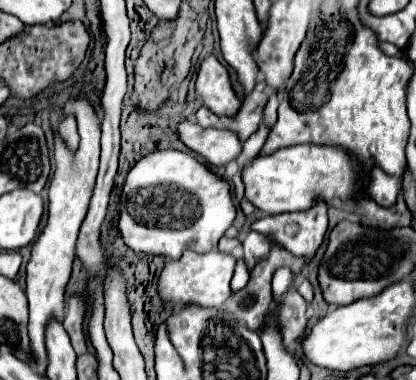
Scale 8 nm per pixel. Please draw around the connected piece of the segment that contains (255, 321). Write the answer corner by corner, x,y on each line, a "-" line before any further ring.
272,240
272,250
270,250
268,258
262,260
252,270
252,278
250,278
248,286
230,296
230,300
226,304
226,316
242,320
254,330
262,328
268,306
272,304
272,290
270,290
272,272
278,266
288,266
288,268
292,268
292,272
300,272
302,264
304,264
302,258
292,256
284,248
278,248
276,242

